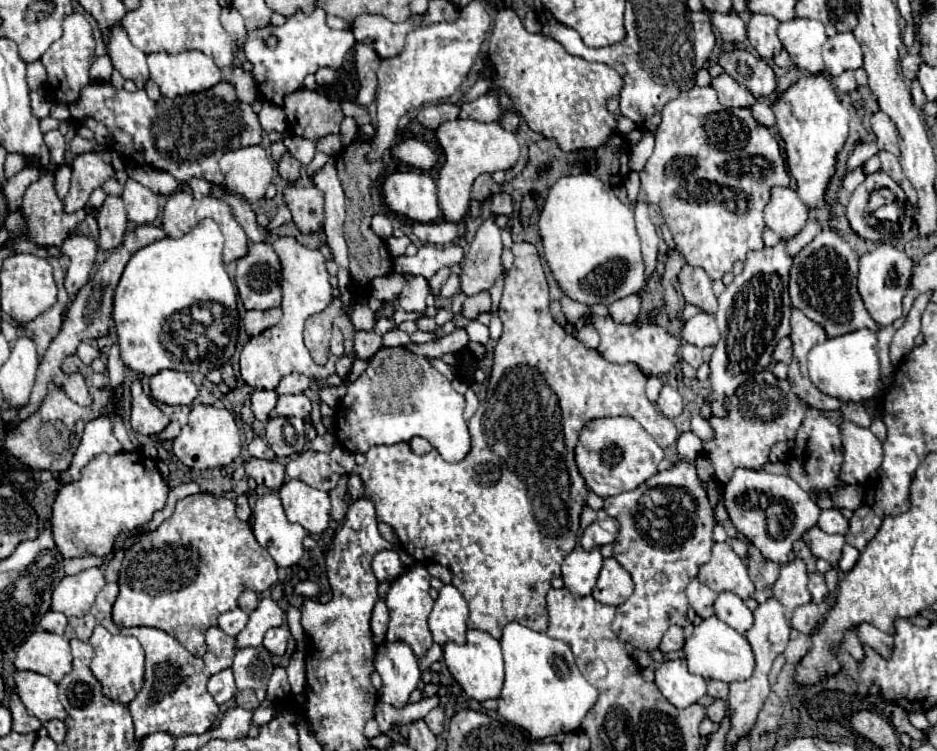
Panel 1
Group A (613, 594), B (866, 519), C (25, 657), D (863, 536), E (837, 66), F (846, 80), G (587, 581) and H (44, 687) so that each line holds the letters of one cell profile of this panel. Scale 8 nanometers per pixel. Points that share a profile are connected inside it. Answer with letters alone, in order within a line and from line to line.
A
B D
C
E
F
G
H

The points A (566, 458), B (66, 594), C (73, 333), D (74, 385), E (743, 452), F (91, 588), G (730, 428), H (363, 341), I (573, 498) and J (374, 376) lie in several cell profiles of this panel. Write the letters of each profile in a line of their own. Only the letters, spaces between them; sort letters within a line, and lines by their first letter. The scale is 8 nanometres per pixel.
A I
B F
C D
E G
H
J

